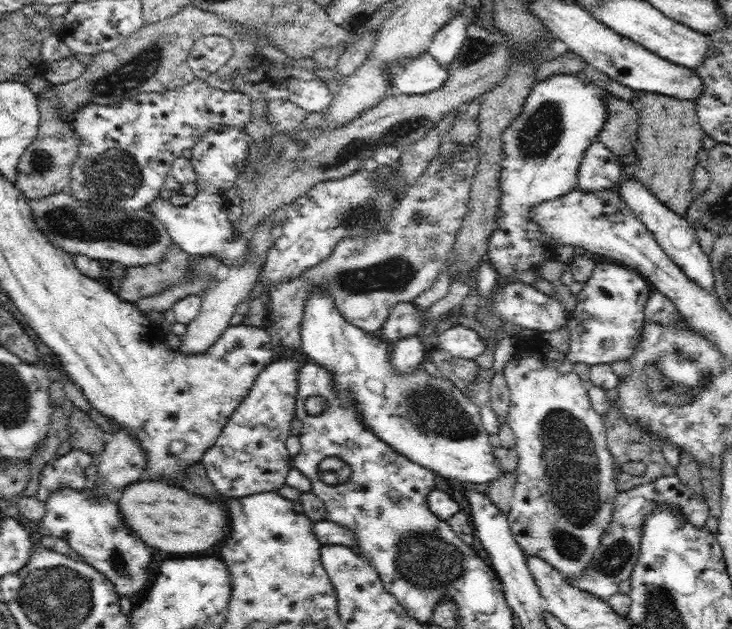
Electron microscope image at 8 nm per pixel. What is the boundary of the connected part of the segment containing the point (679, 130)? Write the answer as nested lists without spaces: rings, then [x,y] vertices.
[[[634,90],[633,92],[635,92],[635,100],[630,104],[633,104],[634,108],[638,110],[639,117],[638,145],[635,146],[637,177],[648,188],[648,191],[656,195],[666,207],[686,219],[692,202],[692,176],[696,164],[699,164],[696,154],[702,148],[702,139],[706,136],[697,118],[696,102],[692,100],[680,101],[659,93],[636,92]]]

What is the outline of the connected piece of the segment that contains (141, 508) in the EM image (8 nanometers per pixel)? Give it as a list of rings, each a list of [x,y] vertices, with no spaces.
[[[143,477],[124,486],[115,498],[128,529],[148,547],[156,546],[159,550],[176,554],[204,552],[218,546],[226,538],[228,516],[224,506],[218,502],[208,502],[202,496],[188,494],[182,488],[166,484],[166,481],[152,482],[152,479]]]

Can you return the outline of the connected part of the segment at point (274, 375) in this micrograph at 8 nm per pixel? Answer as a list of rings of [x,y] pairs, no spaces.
[[[285,358],[268,364],[263,371],[256,377],[250,392],[246,398],[238,405],[238,408],[230,415],[221,433],[218,435],[214,446],[211,446],[202,457],[202,464],[206,467],[208,478],[214,483],[215,489],[222,492],[228,498],[239,498],[242,496],[250,496],[259,492],[278,491],[285,484],[288,471],[291,468],[291,454],[287,450],[287,438],[291,435],[291,422],[296,415],[296,392],[298,392],[298,370],[300,370],[300,362],[294,358]]]

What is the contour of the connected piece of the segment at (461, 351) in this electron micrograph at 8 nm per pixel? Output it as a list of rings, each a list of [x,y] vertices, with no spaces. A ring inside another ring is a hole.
[[[453,325],[445,330],[434,341],[439,349],[458,358],[473,359],[485,352],[487,342],[480,338],[476,331],[461,325]]]

